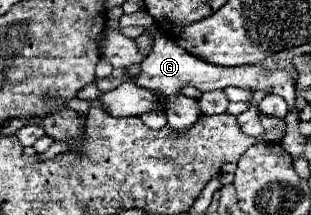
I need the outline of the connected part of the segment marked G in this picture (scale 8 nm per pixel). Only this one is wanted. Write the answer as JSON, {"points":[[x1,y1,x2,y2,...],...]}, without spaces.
{"points":[[155,25,151,29,145,27,126,27,120,29,121,32,130,39,136,39,136,36,148,34,153,37,151,55,141,63,141,71,137,77,131,77,125,69,113,69,113,73,105,79,97,81,97,87,105,93,111,91,115,87,119,87,125,81,131,81,143,89,151,89,151,91,159,91,163,95,177,95,181,87,185,85,193,85,195,89,199,89,201,93,205,91,215,91,215,89,223,89,229,85,241,87,241,89,249,89,249,91,271,91,281,95,287,103,289,103,289,111,295,111,295,87,293,87,293,75,295,75,295,67,293,69,283,69,283,71,273,71,273,73,261,73,257,65,245,65,245,67,237,67,237,69,225,69,225,67,217,67,217,65,209,65,207,61,201,61,199,57,193,57,189,53,185,53,185,49,177,47,173,43,171,37,161,33]]}

